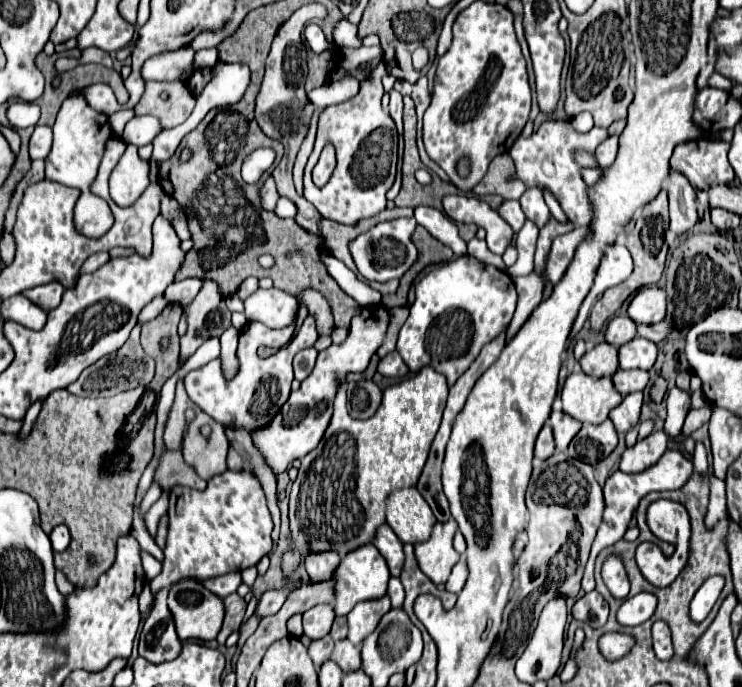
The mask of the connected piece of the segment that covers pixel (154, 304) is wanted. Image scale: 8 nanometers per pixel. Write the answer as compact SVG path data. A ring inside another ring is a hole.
M159 295L159 297L155 297L141 313L139 313L139 323L147 323L147 321L151 321L153 317L157 317L161 311L163 311L163 307L167 305L167 301Z

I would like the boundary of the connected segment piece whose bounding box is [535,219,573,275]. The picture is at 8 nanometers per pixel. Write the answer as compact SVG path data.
M551 219L541 231L539 231L539 241L537 241L537 251L535 251L535 271L537 275L543 275L543 263L547 263L547 251L551 249L551 243L557 235L563 235L573 229L573 223L561 225L559 221Z

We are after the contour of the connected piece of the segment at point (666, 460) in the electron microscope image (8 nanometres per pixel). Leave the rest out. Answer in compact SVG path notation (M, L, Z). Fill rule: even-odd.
M673 449L673 451L665 451L659 459L659 463L655 463L653 467L641 471L641 473L623 473L623 471L615 471L605 487L603 487L603 493L605 493L605 513L603 513L603 523L597 531L597 537L595 537L595 543L591 547L591 557L589 557L589 563L587 563L587 569L585 569L585 575L583 575L583 591L586 593L591 592L596 587L595 577L593 577L593 567L595 567L595 559L597 555L605 549L605 547L611 547L615 545L619 539L623 539L627 527L629 527L629 521L639 505L639 501L651 493L651 491L673 491L681 488L689 477L693 473L693 464L691 461L687 461L681 451Z

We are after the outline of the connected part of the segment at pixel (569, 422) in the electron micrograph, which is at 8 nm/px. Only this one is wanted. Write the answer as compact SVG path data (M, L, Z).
M557 409L557 411L551 413L549 423L551 423L551 427L553 427L557 451L565 451L565 449L569 447L571 439L579 433L579 427L583 425L583 423L579 423L577 419L571 419L571 415L563 413L561 409Z

